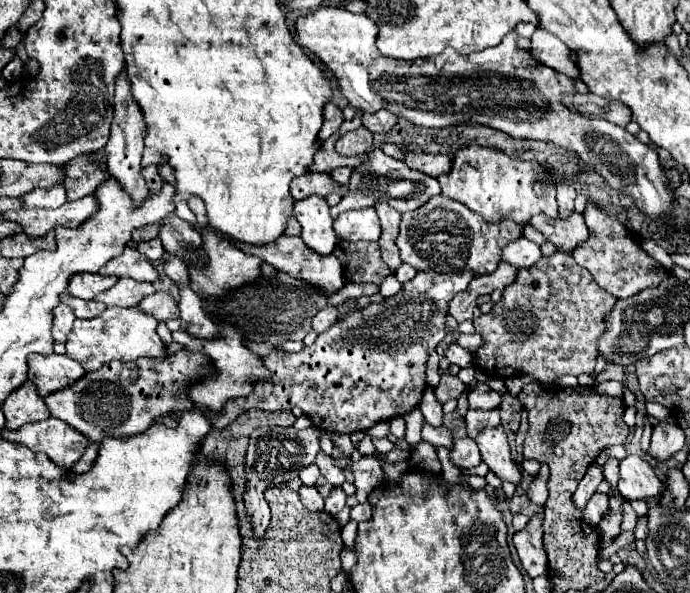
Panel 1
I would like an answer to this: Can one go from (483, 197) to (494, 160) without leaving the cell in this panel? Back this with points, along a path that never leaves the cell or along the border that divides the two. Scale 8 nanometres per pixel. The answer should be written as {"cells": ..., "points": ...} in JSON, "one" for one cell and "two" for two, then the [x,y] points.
{"cells":"one","points":[[489,179]]}

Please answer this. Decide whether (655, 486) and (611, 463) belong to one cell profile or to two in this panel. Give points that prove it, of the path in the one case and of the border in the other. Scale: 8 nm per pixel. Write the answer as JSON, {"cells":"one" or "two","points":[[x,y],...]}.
{"cells":"two","points":[[618,494],[617,483],[618,480],[620,480],[620,461]]}

